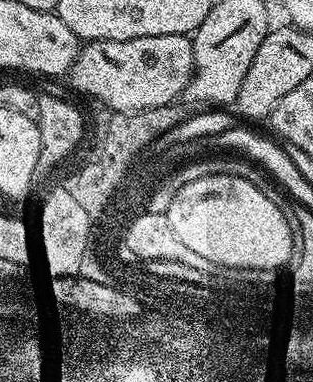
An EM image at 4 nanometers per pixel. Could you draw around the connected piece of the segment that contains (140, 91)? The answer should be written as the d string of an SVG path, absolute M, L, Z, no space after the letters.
M151 35L143 39L123 39L122 41L90 41L82 44L81 53L75 63L69 68L67 81L70 81L81 93L102 101L109 109L118 109L118 114L133 114L140 109L163 107L174 104L177 97L186 92L189 81L195 72L195 51L192 36L179 35Z

